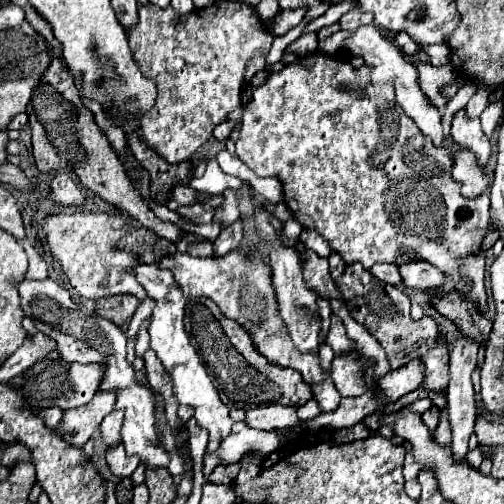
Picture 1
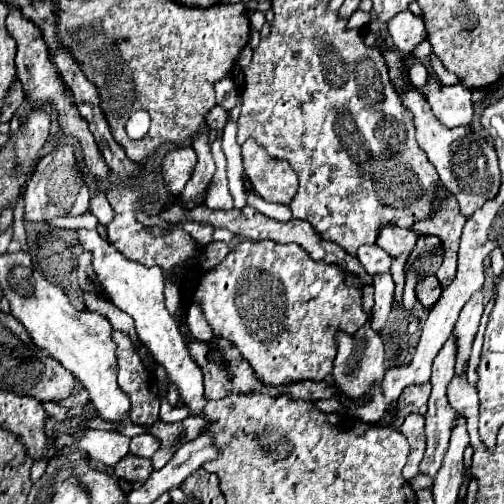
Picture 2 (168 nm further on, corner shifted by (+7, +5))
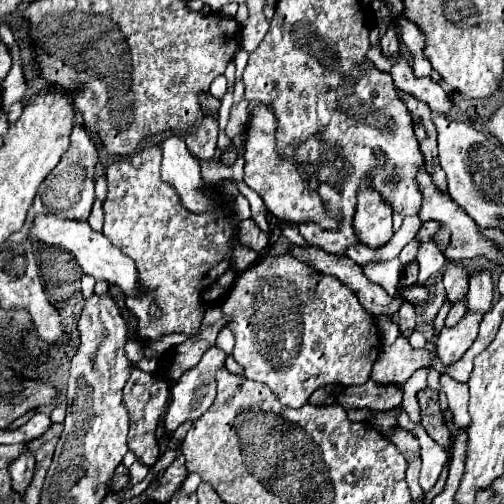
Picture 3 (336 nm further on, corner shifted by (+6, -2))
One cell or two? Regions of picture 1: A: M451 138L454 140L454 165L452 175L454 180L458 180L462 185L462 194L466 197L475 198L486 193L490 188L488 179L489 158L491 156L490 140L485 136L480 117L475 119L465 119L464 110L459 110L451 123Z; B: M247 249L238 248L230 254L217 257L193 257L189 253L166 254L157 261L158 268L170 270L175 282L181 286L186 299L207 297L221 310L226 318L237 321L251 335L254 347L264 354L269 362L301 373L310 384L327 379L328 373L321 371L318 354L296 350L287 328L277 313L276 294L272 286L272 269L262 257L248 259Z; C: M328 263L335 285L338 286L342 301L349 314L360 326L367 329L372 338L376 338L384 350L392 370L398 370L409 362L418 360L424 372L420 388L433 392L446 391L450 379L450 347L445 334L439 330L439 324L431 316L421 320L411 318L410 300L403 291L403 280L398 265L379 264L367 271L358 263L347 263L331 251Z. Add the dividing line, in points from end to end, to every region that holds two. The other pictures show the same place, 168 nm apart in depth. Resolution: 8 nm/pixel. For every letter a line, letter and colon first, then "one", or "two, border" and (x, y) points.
A: two, border (454, 143), (466, 149), (481, 168), (487, 168)
B: one
C: two, border (369, 271), (379, 280), (402, 287)

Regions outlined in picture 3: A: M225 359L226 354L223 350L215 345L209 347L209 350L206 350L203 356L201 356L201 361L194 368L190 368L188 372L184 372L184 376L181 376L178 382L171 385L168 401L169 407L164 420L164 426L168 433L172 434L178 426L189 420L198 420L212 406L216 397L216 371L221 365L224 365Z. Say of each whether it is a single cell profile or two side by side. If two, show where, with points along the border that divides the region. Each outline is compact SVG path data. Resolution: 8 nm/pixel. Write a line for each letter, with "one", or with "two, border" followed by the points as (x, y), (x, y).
A: one

